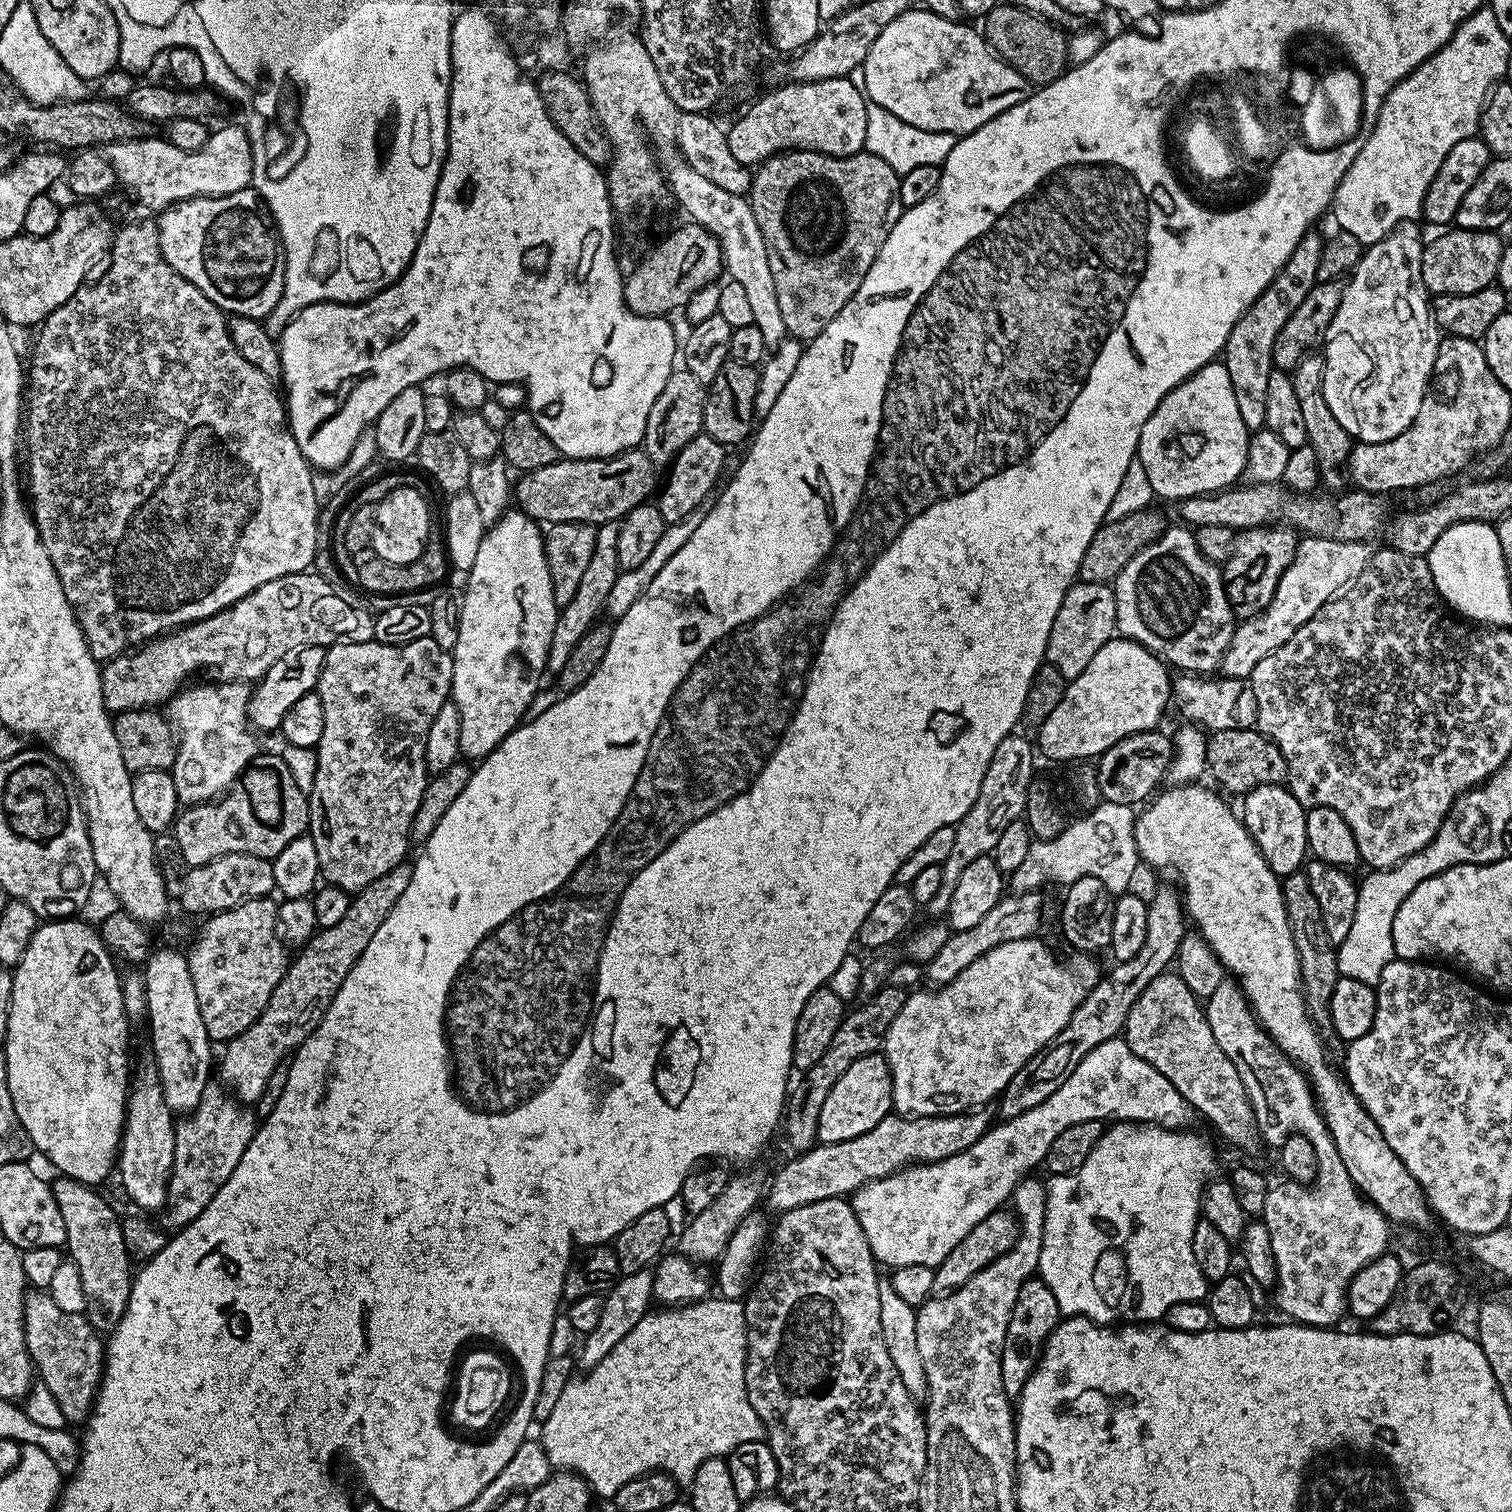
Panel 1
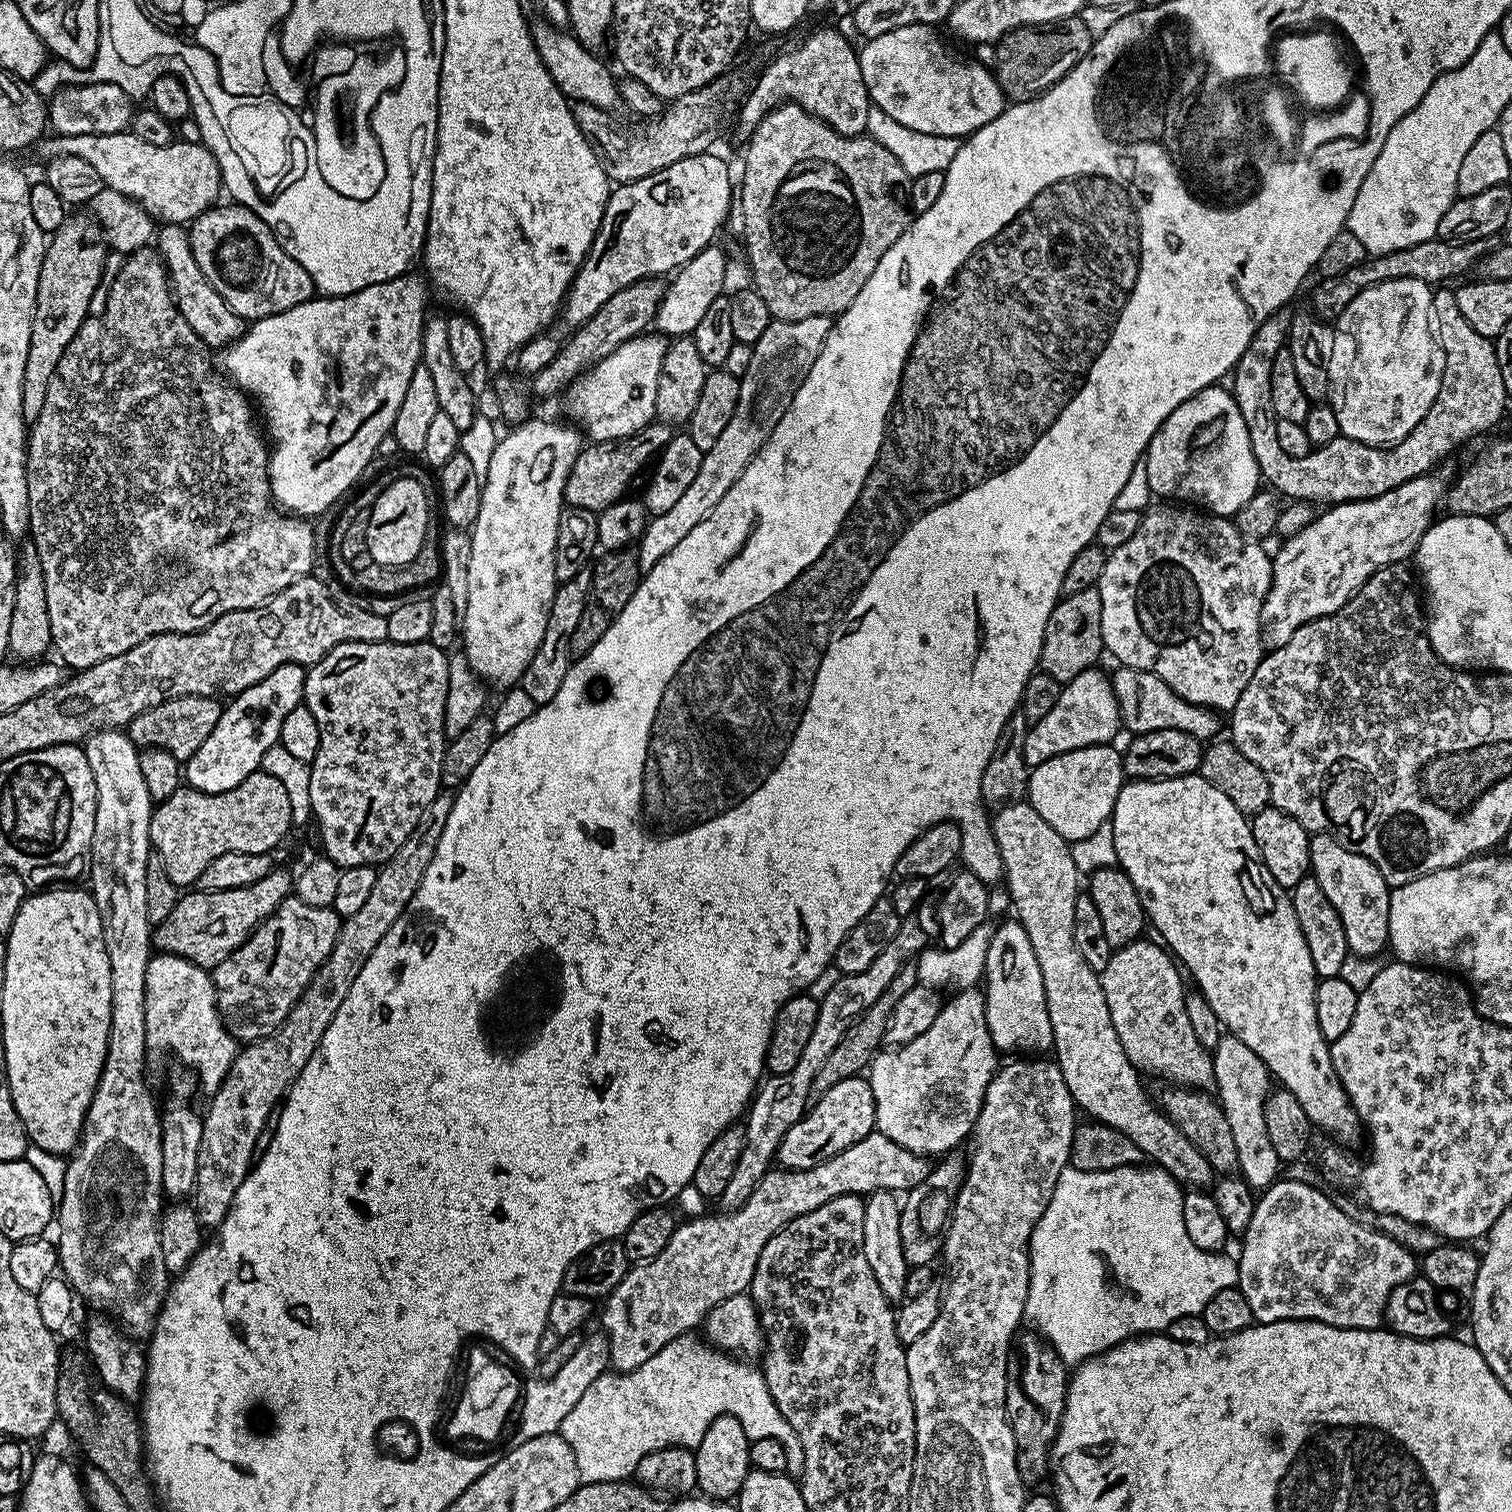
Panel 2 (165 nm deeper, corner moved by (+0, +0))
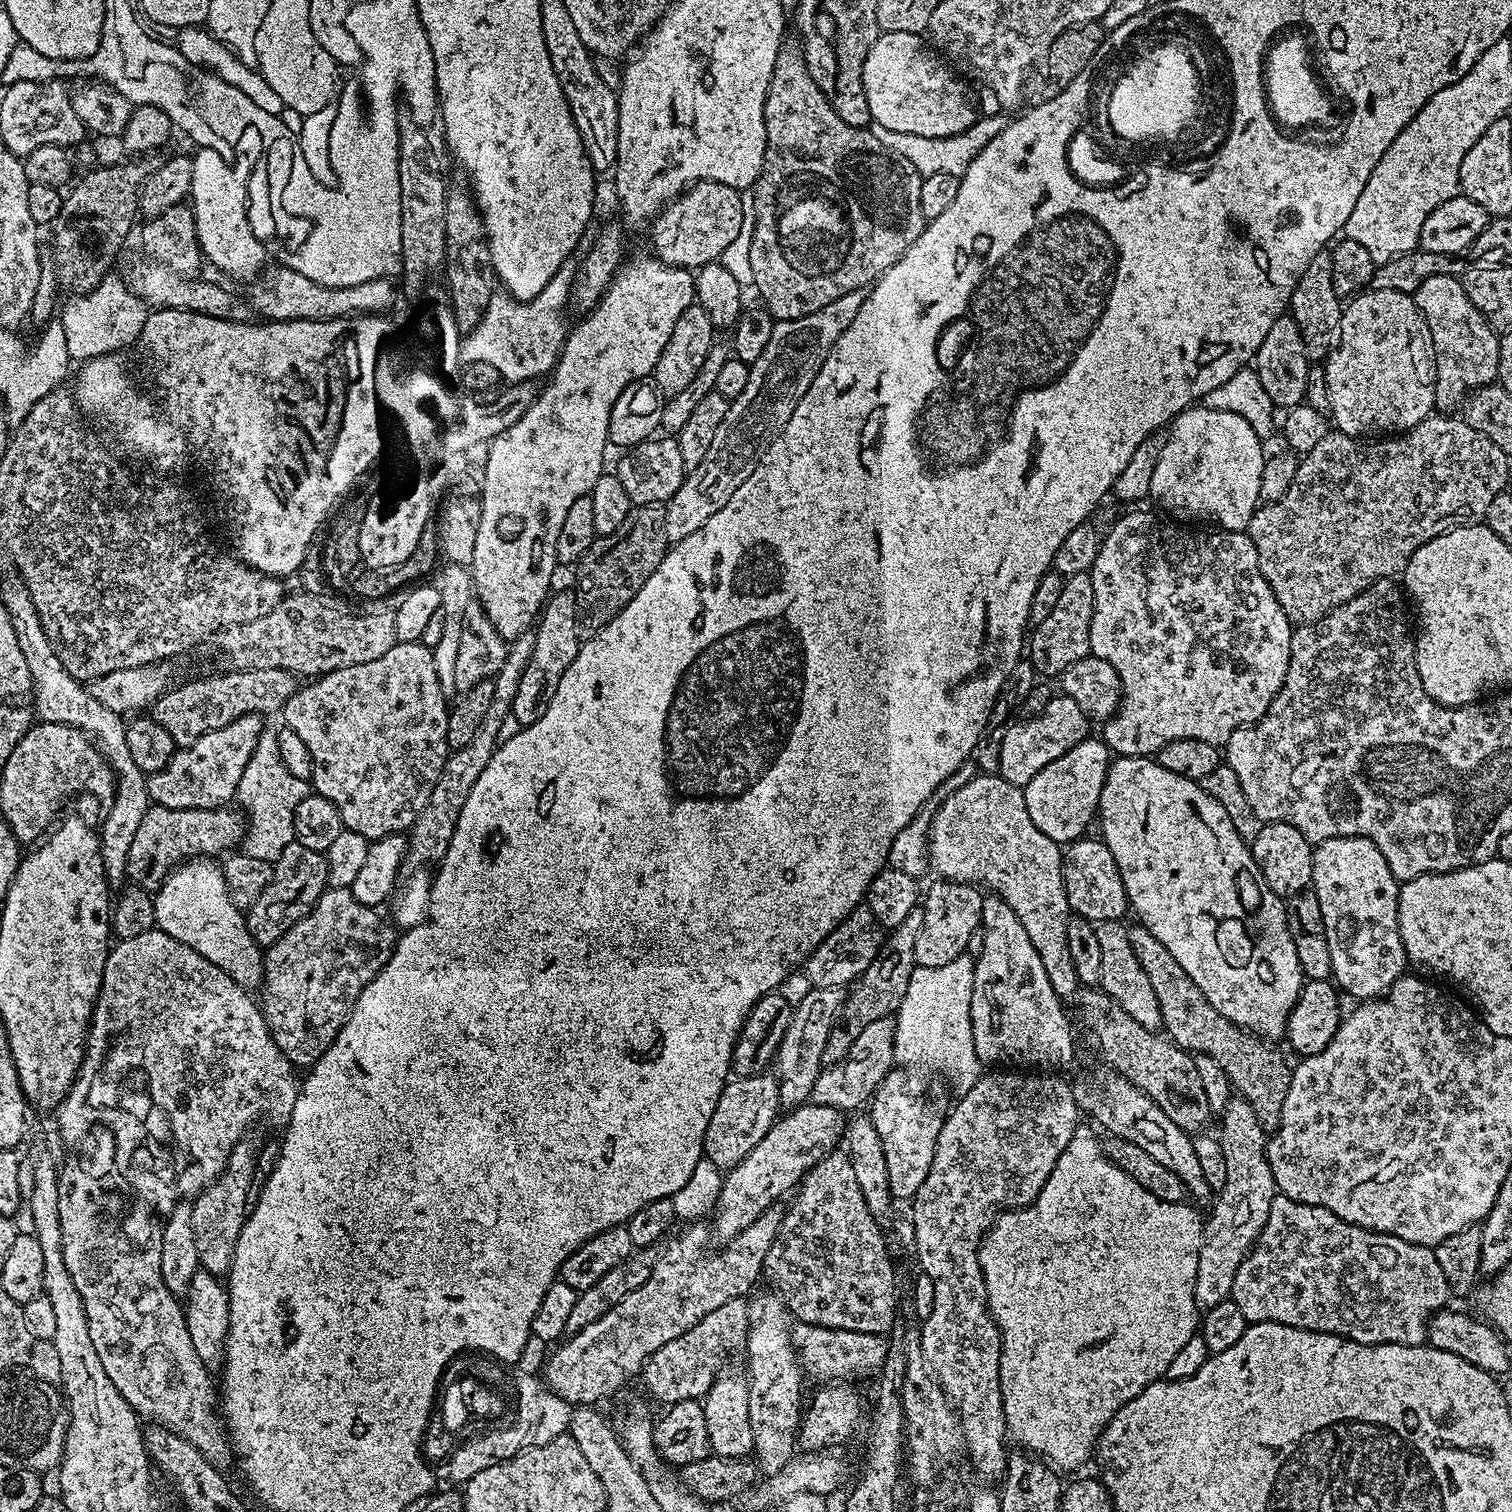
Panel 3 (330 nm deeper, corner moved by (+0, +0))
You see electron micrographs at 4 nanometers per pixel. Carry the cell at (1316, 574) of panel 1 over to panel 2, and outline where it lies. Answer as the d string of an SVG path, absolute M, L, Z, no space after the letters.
M1429 474L1427 476L1419 476L1413 480L1407 480L1402 486L1398 486L1394 490L1390 490L1381 496L1375 496L1373 500L1351 500L1349 504L1334 504L1323 509L1324 513L1317 515L1309 524L1305 526L1298 534L1287 537L1283 541L1284 544L1277 552L1274 552L1274 559L1272 562L1272 585L1264 599L1262 606L1262 635L1264 643L1269 649L1281 648L1286 642L1290 642L1290 638L1294 634L1294 630L1301 628L1303 624L1308 624L1312 620L1317 620L1323 616L1334 614L1337 610L1345 604L1347 600L1352 598L1358 589L1360 589L1366 581L1374 575L1378 570L1383 568L1390 568L1404 562L1404 559L1411 557L1416 551L1418 542L1422 538L1422 534L1426 534L1426 530L1434 523L1434 517L1437 515L1436 507L1441 507L1442 501L1446 496L1446 480L1437 474Z

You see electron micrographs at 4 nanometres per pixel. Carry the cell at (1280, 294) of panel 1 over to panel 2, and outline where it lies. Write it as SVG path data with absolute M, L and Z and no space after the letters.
M1440 286L1432 294L1432 315L1444 351L1444 373L1438 398L1434 398L1430 410L1426 410L1426 418L1422 418L1408 436L1391 446L1372 447L1339 436L1334 442L1313 447L1306 458L1290 458L1290 454L1282 450L1282 442L1278 442L1277 418L1272 412L1270 398L1270 370L1274 358L1285 347L1290 327L1290 316L1286 313L1284 310L1275 312L1258 326L1254 338L1250 338L1250 346L1246 346L1246 354L1238 358L1232 369L1234 386L1231 394L1242 414L1242 422L1246 422L1250 450L1254 450L1254 462L1258 462L1263 483L1289 501L1321 500L1321 505L1331 506L1349 504L1351 500L1373 500L1375 496L1402 486L1407 480L1429 475L1433 471L1432 464L1450 455L1471 436L1490 431L1504 412L1504 399L1509 399L1510 394L1502 382L1495 343L1478 334L1478 330L1462 318L1455 291Z

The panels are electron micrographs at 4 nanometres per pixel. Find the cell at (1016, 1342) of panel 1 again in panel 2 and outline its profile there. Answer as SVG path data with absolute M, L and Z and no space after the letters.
M1021 1331L1014 1340L1014 1359L1008 1365L1006 1382L1006 1414L1014 1434L1018 1474L1025 1486L1032 1486L1049 1475L1052 1443L1060 1429L1070 1372L1043 1336L1027 1331Z

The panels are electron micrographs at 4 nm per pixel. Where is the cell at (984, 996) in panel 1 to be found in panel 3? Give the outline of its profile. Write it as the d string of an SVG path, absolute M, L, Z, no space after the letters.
M899 1071L889 1072L872 1095L870 1115L874 1130L878 1130L878 1138L882 1138L892 1195L897 1201L908 1202L916 1195L918 1186L926 1182L926 1174L930 1174L930 1162L934 1162L934 1146L938 1146L938 1134L944 1125L945 1113L919 1100L915 1090L908 1085L907 1078Z

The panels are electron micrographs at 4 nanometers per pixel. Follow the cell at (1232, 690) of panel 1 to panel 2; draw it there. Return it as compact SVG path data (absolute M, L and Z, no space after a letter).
M1123 666L1117 667L1117 669L1116 673L1111 673L1110 679L1118 702L1120 723L1125 729L1129 728L1129 733L1139 734L1153 732L1154 730L1186 730L1186 734L1194 734L1194 738L1198 738L1202 742L1211 741L1216 736L1214 734L1220 728L1221 717L1215 711L1200 708L1196 704L1188 704L1181 700L1179 696L1176 696L1168 689L1166 682L1162 682L1162 678L1158 678L1154 674Z

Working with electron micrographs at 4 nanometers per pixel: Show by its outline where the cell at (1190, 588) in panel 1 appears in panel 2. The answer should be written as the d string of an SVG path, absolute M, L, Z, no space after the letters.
M1164 502L1161 503L1161 508L1155 508L1155 506L1149 507L1147 511L1143 513L1141 518L1141 524L1138 526L1138 530L1135 531L1133 535L1126 542L1123 542L1122 546L1111 549L1107 553L1104 569L1100 571L1100 597L1102 598L1102 638L1104 639L1104 646L1107 652L1107 655L1112 655L1114 659L1120 660L1119 662L1125 668L1137 668L1143 672L1149 672L1154 674L1158 678L1162 678L1162 682L1166 682L1168 689L1174 693L1176 696L1179 696L1181 700L1184 700L1188 704L1196 704L1200 708L1207 708L1209 710L1215 710L1220 714L1231 713L1232 708L1238 702L1238 698L1242 698L1242 690L1246 690L1246 682L1250 682L1250 678L1254 678L1254 670L1258 670L1260 661L1264 659L1266 655L1266 645L1264 643L1264 637L1262 635L1262 606L1264 605L1264 599L1266 594L1270 590L1272 585L1272 562L1273 557L1270 555L1270 552L1267 552L1264 549L1265 545L1260 542L1253 542L1250 540L1244 540L1242 534L1238 534L1235 523L1231 519L1222 517L1222 516L1213 516L1211 514L1201 514L1196 510L1189 510L1184 506L1173 506L1171 503Z

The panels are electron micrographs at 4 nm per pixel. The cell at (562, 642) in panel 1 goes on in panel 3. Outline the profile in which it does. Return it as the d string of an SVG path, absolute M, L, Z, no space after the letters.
M553 591L534 624L534 650L526 662L526 670L522 670L518 694L514 694L510 716L513 721L517 720L517 725L533 724L542 718L546 706L550 706L550 698L554 698L554 690L558 690L558 682L562 682L562 674L566 674L570 662L574 662L581 643L576 625L575 591Z

